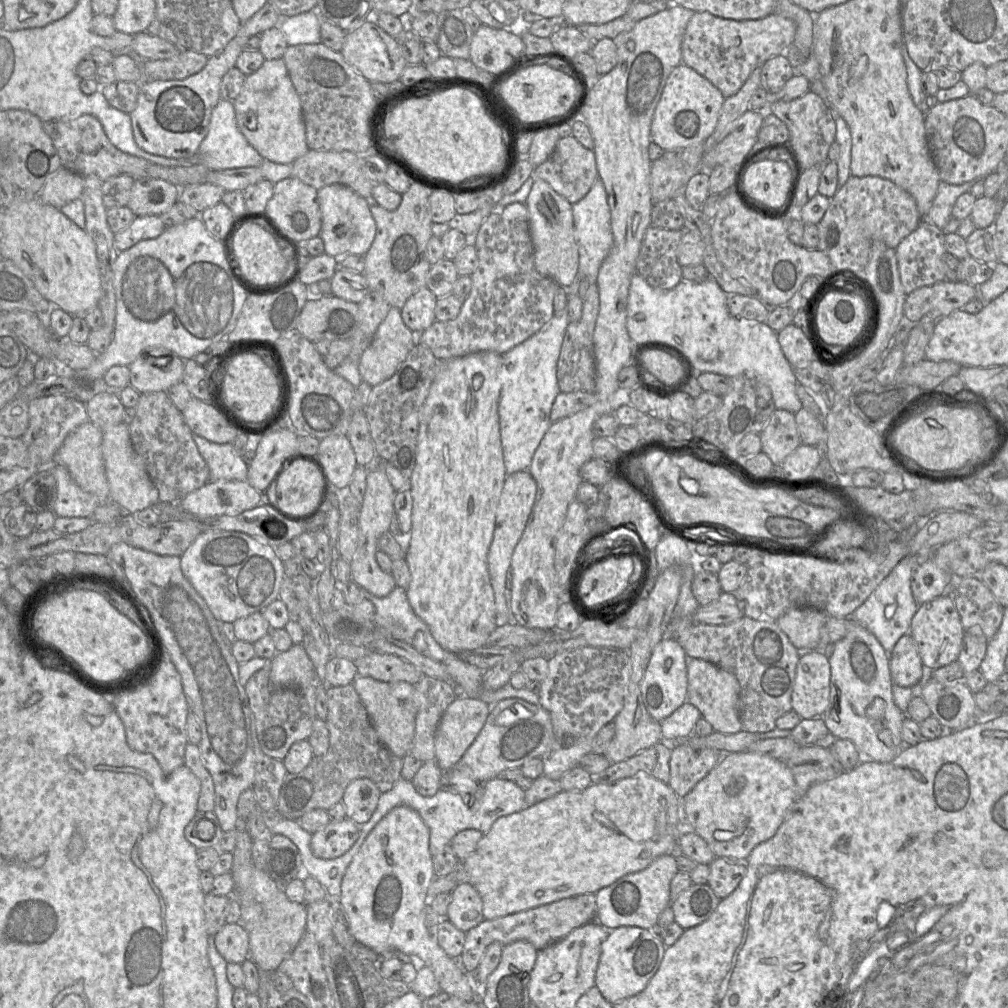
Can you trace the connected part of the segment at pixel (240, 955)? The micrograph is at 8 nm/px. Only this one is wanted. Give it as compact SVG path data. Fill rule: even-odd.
M241 923L224 924L214 941L217 951L227 963L242 964L249 958L249 936Z

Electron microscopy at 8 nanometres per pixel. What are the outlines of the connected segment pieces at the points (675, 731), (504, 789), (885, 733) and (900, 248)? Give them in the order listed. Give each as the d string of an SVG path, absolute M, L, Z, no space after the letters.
M686 701L670 716L661 721L662 740L674 743L692 735L696 722L703 717L701 712Z
M492 778L484 782L483 788L483 797L473 803L478 810L468 822L482 823L486 827L492 827L500 817L527 808L525 791L514 781Z
M851 618L846 636L835 643L829 658L831 668L830 705L822 718L836 738L849 739L862 761L890 762L903 748L902 722L906 713L895 704L889 654L869 630Z
M921 220L917 228L896 247L896 257L901 283L908 295L917 288L930 286L946 279L947 265L944 261L945 233L936 225Z

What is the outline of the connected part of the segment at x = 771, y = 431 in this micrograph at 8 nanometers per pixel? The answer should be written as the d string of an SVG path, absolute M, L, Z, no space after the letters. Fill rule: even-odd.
M775 409L759 435L762 451L773 464L781 464L802 443L795 413L784 409Z

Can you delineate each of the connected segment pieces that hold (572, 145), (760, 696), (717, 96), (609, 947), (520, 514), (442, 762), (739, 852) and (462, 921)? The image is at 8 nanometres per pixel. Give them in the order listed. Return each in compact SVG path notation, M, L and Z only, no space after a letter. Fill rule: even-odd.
M573 135L560 138L551 156L534 168L533 176L546 181L573 205L590 191L598 178L594 150L584 147Z
M744 615L729 624L694 624L683 648L688 658L711 662L736 676L740 684L739 718L743 731L752 733L772 731L776 728L777 719L792 710L796 668L802 651L792 644L777 621L756 620Z
M684 63L670 73L651 123L651 139L662 149L686 148L714 132L725 97L708 79Z
M621 926L610 930L601 946L595 986L612 1005L640 993L657 972L665 948L663 941L656 939L646 928Z
M528 470L507 475L496 510L495 529L487 557L488 571L495 597L495 608L499 618L512 620L512 612L507 605L505 597L507 572L511 566L514 549L524 532L532 512L536 494L537 484Z
M458 695L443 713L435 733L435 761L441 770L458 763L475 740L489 714L489 705Z
M750 751L722 755L715 767L682 800L682 828L701 836L715 857L746 860L760 843L770 839L782 824L789 808L796 802L797 786L785 762Z
M468 881L459 882L451 891L446 918L458 929L467 932L484 920L483 902L475 887Z

